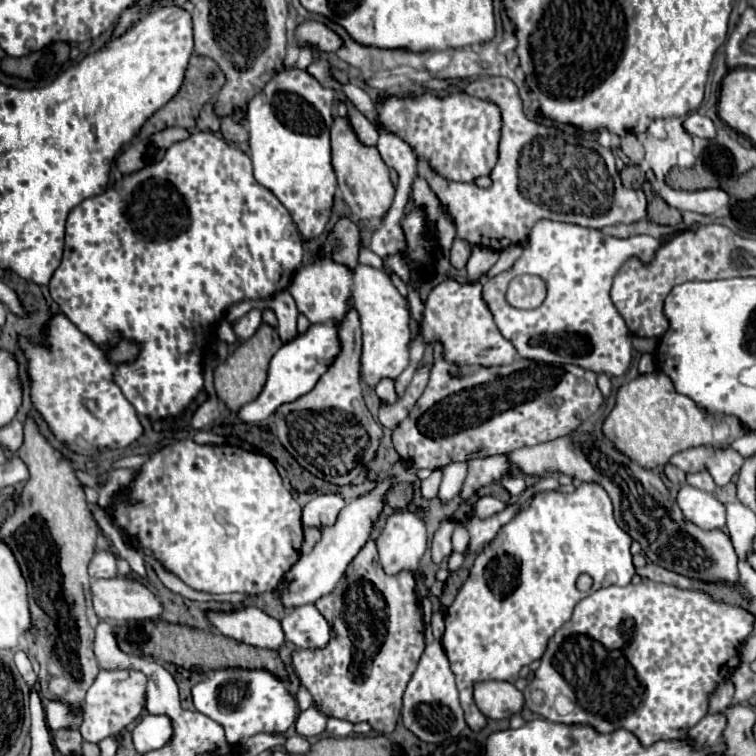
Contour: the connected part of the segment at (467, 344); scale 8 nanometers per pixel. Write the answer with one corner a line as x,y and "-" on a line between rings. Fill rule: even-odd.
445,280
437,284
423,310
421,334
425,344
441,344
443,356
447,362
463,368
463,366
505,366
515,360
517,352
509,340
499,332
493,312
489,310
483,298
481,282
475,284
459,284
455,280

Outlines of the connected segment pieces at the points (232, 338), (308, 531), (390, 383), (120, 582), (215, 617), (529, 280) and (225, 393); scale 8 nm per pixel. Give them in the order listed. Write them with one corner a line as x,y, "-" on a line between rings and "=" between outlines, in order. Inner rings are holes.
223,320
223,322
219,324
217,336
219,336
221,340
225,340
227,344
235,344
235,342
237,342
237,334
233,334
233,328
231,328
231,324
229,324
227,320
=
305,527
303,528
303,532
303,554
309,554
309,552
313,550
313,546
315,546
321,538
321,530
312,527
=
383,378
383,380
377,384
375,392
377,392
377,396
379,396
381,400
385,400
387,404
393,404
393,402
397,400
397,394
395,394
395,380
393,380
393,378
=
109,578
93,580
93,606
99,618
113,620
153,620
163,612
155,594
139,580
=
245,606
229,614
209,612
209,620
213,622
213,632
237,642
269,650
279,650
285,644
281,622
255,606
=
517,276
507,290
507,302
519,308
537,308
545,300
545,282
537,276
=
263,324
257,334
249,340
245,340
225,362
221,362
215,370
215,390
217,390
217,396
225,402
225,406
231,410
231,412
237,412
241,406
253,402
263,386
265,386
265,380
267,380
267,366
269,366
269,360
271,356
283,346
279,334
275,332
275,328

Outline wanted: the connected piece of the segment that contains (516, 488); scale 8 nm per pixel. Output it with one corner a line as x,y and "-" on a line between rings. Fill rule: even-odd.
507,472
507,474
501,476
499,484
501,484
513,498
523,492
523,478
521,478
521,476
515,476
515,474
509,474
509,472

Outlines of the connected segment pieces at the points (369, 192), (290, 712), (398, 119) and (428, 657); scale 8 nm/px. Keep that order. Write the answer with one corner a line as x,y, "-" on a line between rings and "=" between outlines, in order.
335,118
331,126
331,150
333,150
333,170
337,174
337,188
341,190
343,200
351,208
353,216
361,220
371,220
371,218
381,220
393,204
395,188
389,180
389,168
381,160
377,148
367,148
357,142
349,118
=
225,668
207,674
207,680
193,688
193,704
207,718
215,720
225,728
227,742
233,746
245,744
259,732
283,734
297,720
297,708
293,696
285,684
265,670
241,670
=
453,90
445,96
385,96
375,102
377,124
391,134
405,130
403,142
411,146
417,158
425,160
437,174
451,182
473,184
479,176
489,176
497,164
497,146
501,140
501,110
497,104
473,98
463,90
=
435,640
433,644
425,648
415,674
407,684
407,690
403,694
401,718
403,718
405,728
409,728
415,736
419,736
425,742
435,742
435,744
447,738
455,738
467,728
465,718
463,718
463,708
459,704
455,676
449,668
449,660
439,640

